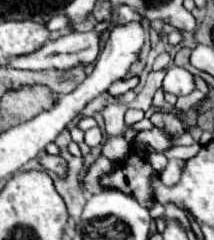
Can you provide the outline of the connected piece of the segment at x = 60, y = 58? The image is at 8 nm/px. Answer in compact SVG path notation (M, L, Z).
M110 22L96 24L92 32L86 34L66 34L56 40L50 40L44 48L30 54L26 58L30 70L46 70L46 68L58 68L58 70L70 70L76 66L88 66L98 58L100 52L100 40L104 32L108 30Z

